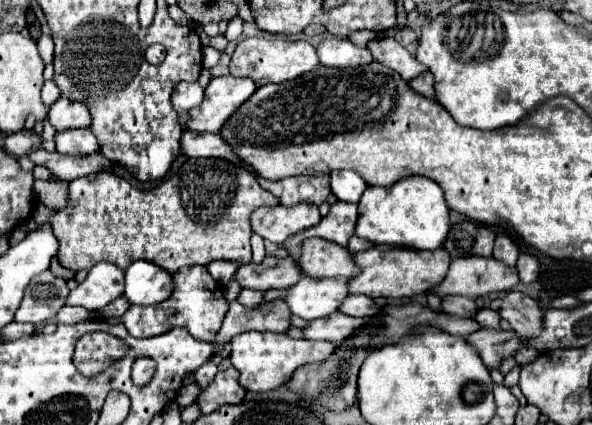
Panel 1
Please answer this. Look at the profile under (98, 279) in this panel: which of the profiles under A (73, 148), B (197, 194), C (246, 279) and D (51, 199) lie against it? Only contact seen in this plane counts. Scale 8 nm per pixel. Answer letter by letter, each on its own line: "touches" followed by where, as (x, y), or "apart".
A: apart
B: touches (108, 262)
C: apart
D: apart

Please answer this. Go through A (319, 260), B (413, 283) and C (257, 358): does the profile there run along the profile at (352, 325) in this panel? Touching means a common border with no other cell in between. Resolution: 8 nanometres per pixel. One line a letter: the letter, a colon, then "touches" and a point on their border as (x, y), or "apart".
A: apart
B: apart
C: touches (321, 340)

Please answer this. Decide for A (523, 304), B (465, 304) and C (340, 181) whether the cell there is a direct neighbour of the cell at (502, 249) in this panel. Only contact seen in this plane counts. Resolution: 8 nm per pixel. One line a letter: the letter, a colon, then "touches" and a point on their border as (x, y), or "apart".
A: apart
B: apart
C: apart

